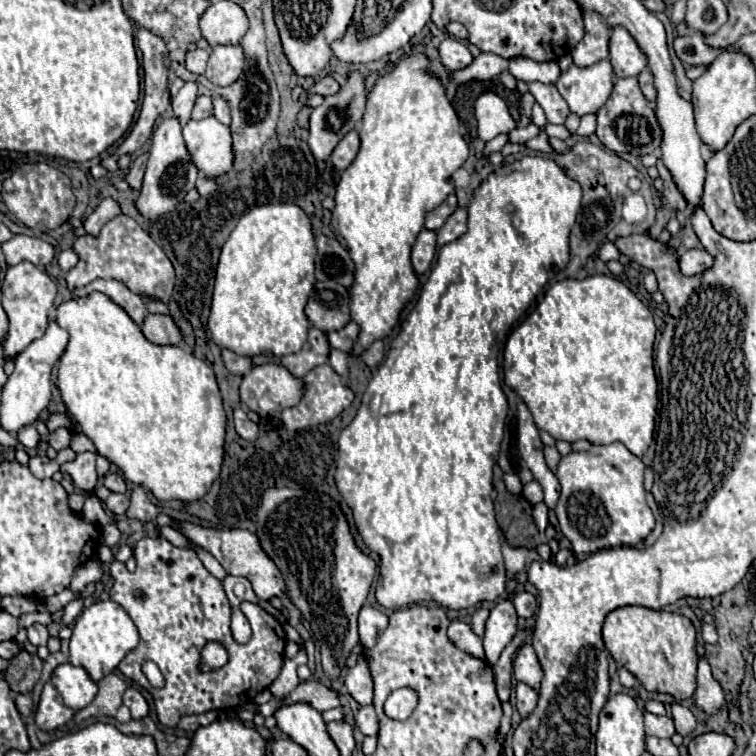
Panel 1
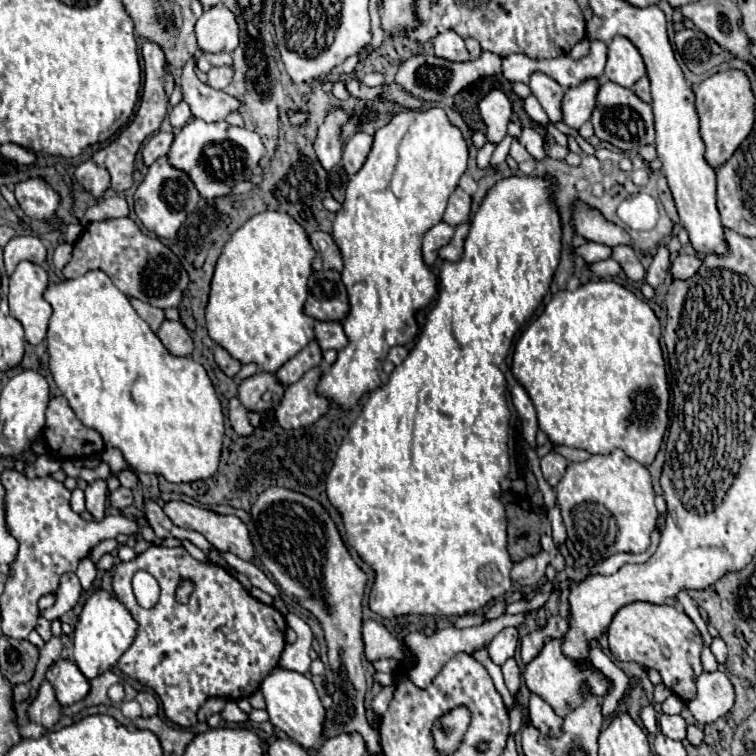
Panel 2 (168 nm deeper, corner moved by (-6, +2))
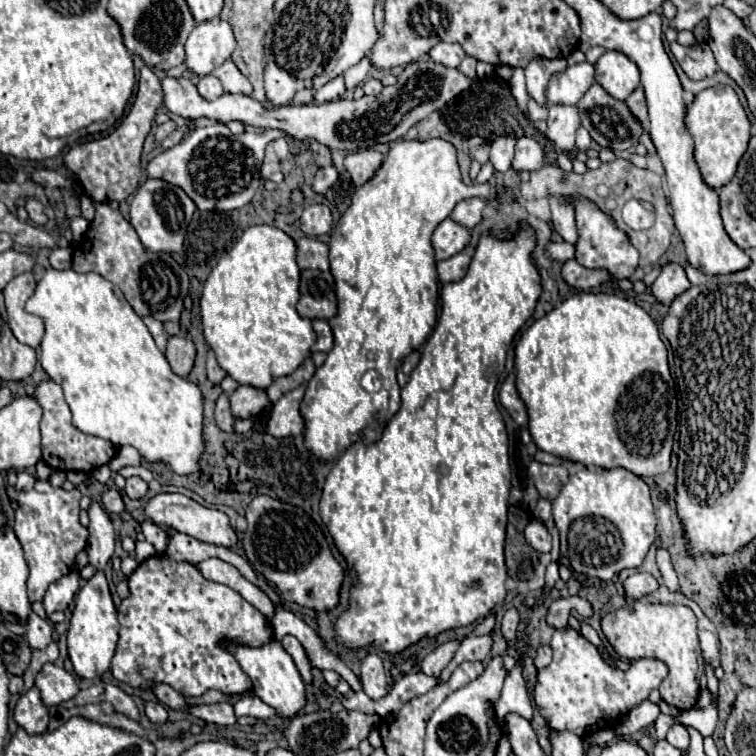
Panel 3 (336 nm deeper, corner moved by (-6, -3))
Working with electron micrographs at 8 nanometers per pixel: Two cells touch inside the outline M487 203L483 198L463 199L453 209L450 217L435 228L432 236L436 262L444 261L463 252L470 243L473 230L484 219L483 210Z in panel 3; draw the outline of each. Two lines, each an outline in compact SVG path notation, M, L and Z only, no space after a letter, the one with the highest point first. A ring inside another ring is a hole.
M470 197L470 199L463 199L451 212L450 218L459 225L473 230L476 225L484 219L483 210L487 203L483 198Z
M447 217L435 228L432 236L436 262L444 261L454 257L457 253L463 252L471 239L470 229Z

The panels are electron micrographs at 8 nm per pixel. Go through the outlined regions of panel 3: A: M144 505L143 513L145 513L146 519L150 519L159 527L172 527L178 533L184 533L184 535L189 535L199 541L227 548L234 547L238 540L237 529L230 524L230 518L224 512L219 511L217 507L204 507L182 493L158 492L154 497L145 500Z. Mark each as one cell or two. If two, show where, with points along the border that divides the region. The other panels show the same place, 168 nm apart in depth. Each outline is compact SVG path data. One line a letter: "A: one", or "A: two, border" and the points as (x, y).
A: one

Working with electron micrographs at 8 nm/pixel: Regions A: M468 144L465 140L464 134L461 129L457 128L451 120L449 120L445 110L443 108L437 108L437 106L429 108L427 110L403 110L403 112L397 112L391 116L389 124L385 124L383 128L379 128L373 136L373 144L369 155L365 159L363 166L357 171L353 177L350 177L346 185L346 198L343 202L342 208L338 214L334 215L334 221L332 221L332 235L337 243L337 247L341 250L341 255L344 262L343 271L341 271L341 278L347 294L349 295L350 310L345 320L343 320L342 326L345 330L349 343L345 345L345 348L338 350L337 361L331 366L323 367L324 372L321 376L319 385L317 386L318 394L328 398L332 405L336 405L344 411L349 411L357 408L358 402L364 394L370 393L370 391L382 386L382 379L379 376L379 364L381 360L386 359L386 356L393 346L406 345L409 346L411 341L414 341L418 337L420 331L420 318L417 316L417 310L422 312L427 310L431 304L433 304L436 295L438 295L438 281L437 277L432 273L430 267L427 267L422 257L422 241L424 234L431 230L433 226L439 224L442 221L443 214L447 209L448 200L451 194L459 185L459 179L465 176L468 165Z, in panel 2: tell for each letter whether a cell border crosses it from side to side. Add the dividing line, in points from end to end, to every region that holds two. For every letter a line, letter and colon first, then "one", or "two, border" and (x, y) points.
A: one

